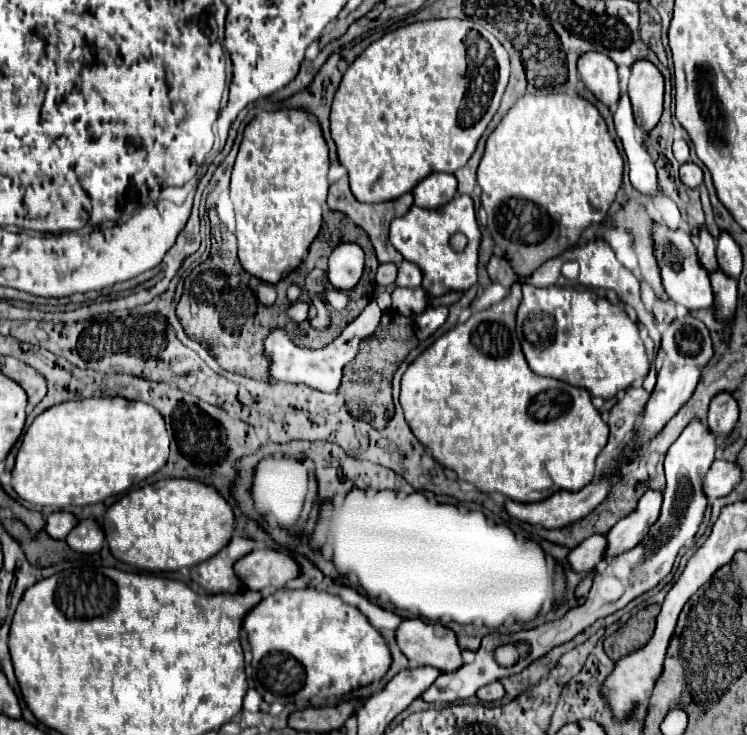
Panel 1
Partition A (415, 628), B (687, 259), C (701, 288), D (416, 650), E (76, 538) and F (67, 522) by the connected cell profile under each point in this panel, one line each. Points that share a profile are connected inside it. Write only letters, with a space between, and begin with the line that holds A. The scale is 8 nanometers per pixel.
A D
B C
E
F

